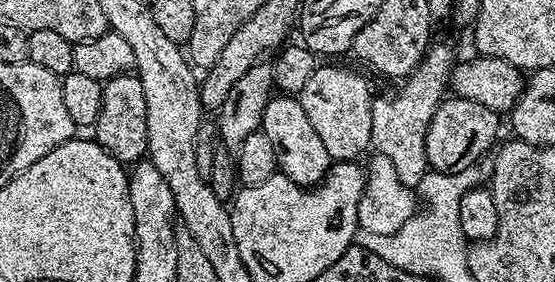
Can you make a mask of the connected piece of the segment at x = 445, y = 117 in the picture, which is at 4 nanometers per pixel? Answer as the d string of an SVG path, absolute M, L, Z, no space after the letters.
M446 98L435 110L435 118L431 118L431 126L427 126L427 162L430 169L442 174L462 172L490 151L489 147L497 140L498 113L492 112L487 106L479 106L479 102Z

